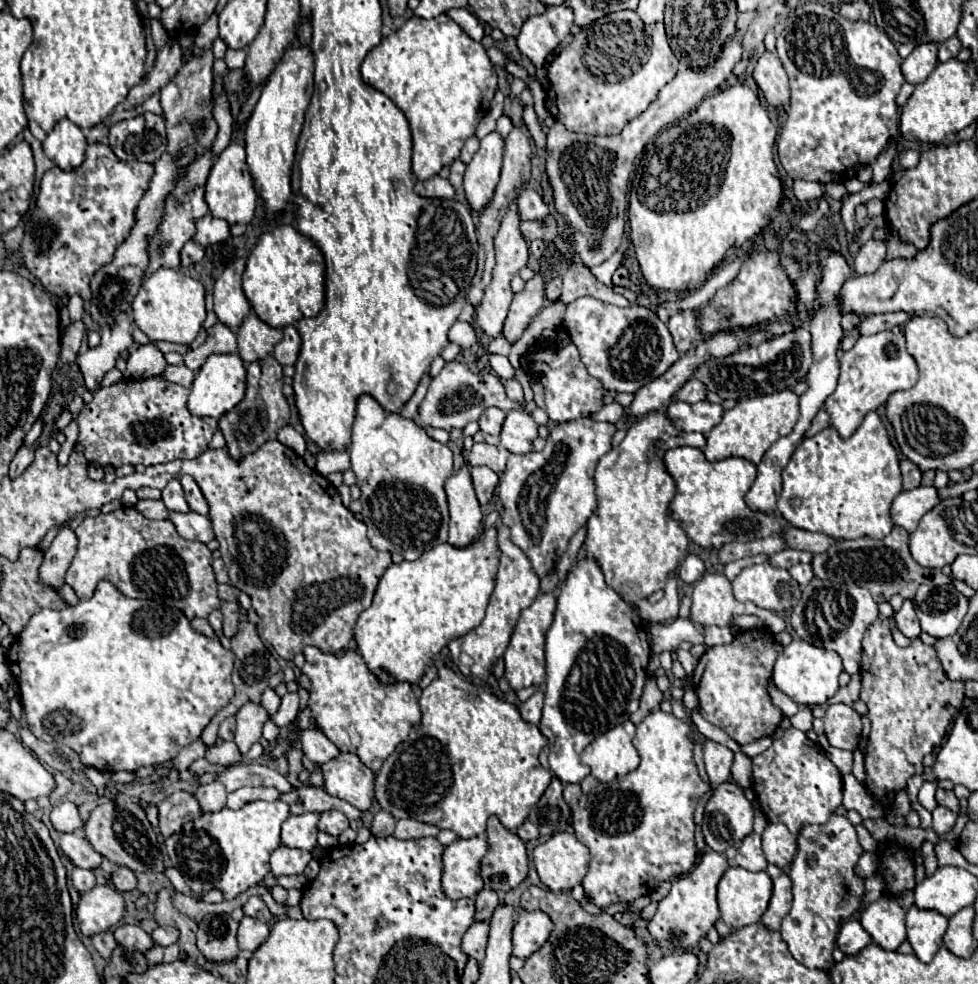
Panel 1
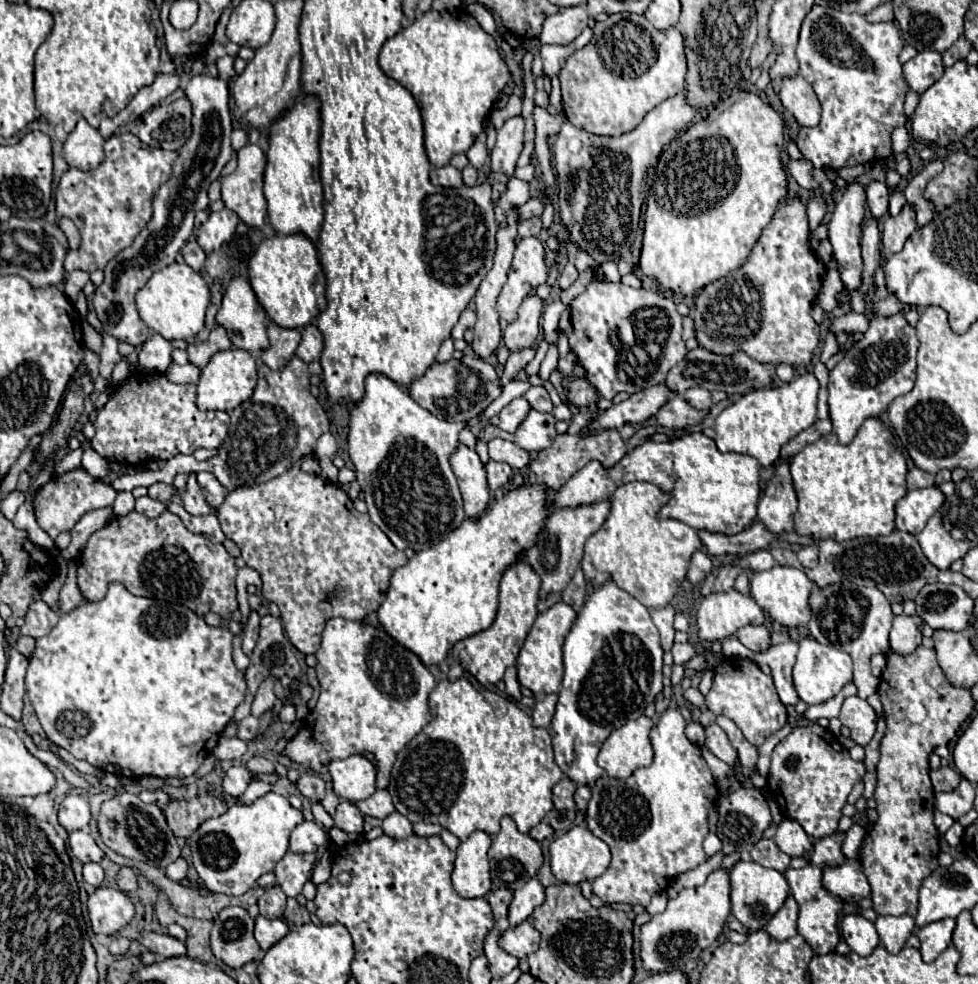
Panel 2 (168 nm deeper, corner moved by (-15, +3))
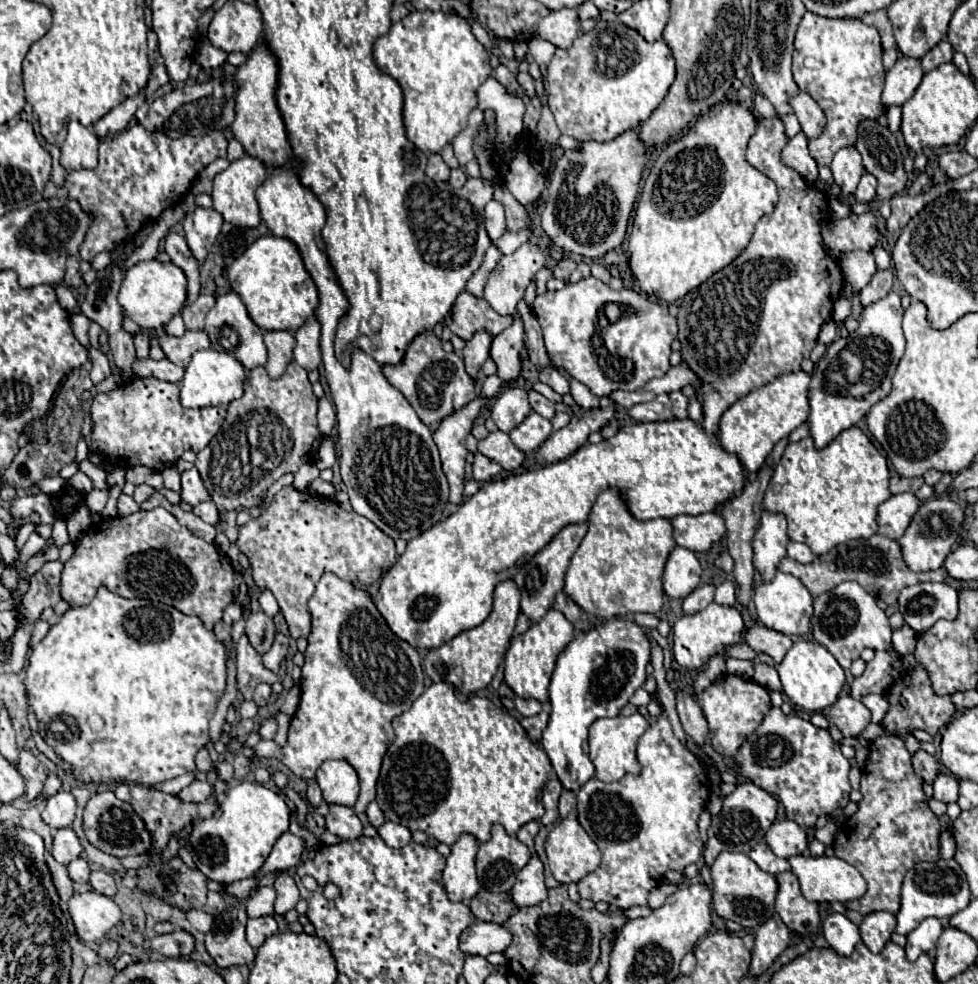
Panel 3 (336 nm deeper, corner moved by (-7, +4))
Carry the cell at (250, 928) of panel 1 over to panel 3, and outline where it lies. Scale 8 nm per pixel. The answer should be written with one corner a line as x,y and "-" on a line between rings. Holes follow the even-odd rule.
259,916
259,918
249,918
247,922
247,942
253,948
259,948
265,938
277,934
277,922
273,916

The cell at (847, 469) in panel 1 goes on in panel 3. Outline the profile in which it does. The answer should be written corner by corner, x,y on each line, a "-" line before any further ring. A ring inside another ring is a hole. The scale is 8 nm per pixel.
853,426
843,430
823,450
817,450
811,438
789,444
775,466
761,508
785,514
789,538
807,544
813,554
823,556
847,540
869,538
875,532
899,540
917,512
919,500
911,492
889,496
887,460
877,452
865,432

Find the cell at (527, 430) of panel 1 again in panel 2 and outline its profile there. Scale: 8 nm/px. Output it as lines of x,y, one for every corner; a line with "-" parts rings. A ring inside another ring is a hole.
531,409
515,433
515,443
529,453
539,453
547,449
555,437
555,417
551,413

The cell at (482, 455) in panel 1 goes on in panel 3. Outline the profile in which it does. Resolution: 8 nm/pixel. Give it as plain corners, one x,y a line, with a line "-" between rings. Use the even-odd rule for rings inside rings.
497,430
487,438
479,440
479,452
491,460
495,460
507,472
515,472
523,466
525,454
511,442
509,434

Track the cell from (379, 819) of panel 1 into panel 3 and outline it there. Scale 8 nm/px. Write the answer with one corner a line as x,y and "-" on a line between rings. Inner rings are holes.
385,822
381,828
379,828
379,836
385,840
387,846
391,848
401,848
401,846
407,846
411,842
411,832
409,828
401,826
401,824
395,824
395,822

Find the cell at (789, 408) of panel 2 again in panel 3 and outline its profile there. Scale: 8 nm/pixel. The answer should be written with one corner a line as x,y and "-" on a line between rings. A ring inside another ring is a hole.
803,370
781,374
773,382
749,392
747,396
739,398
719,422
719,444
725,452
735,454
747,472
757,472
767,456
771,454
773,446
787,438
795,428
799,428
809,416
809,402
807,402
807,388
811,376

